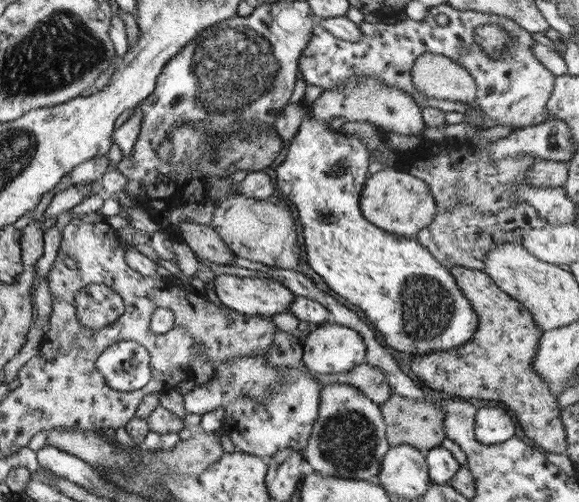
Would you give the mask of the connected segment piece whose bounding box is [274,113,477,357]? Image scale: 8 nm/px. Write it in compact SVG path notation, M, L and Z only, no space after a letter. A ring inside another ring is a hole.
M307 113L302 116L297 132L286 147L285 158L275 168L275 191L295 206L301 224L303 248L307 253L307 266L323 279L335 297L340 296L359 308L367 322L382 334L386 346L407 352L410 357L429 351L449 350L471 339L477 329L476 315L456 288L448 270L440 266L415 237L403 238L384 232L361 214L358 200L369 175L369 153L358 136L333 130L328 123Z

